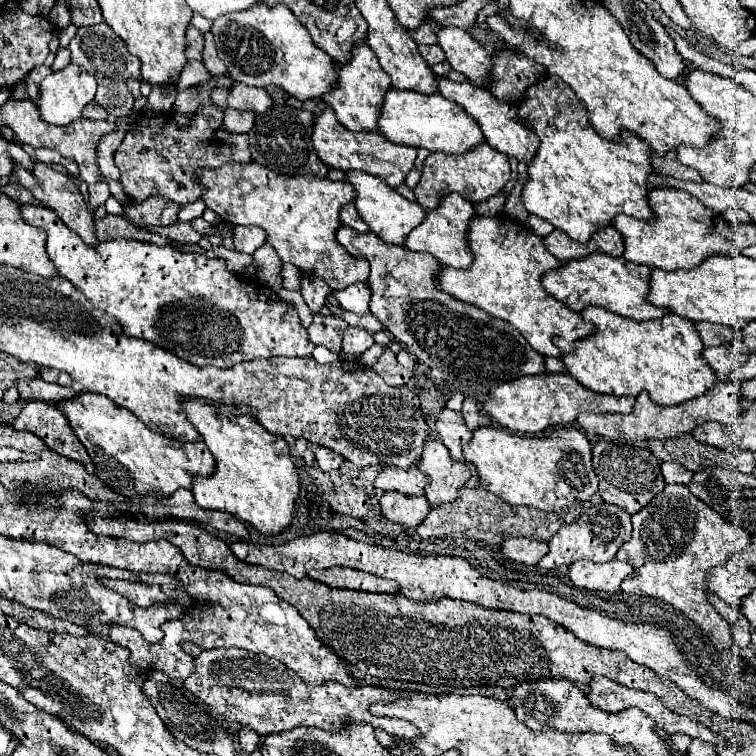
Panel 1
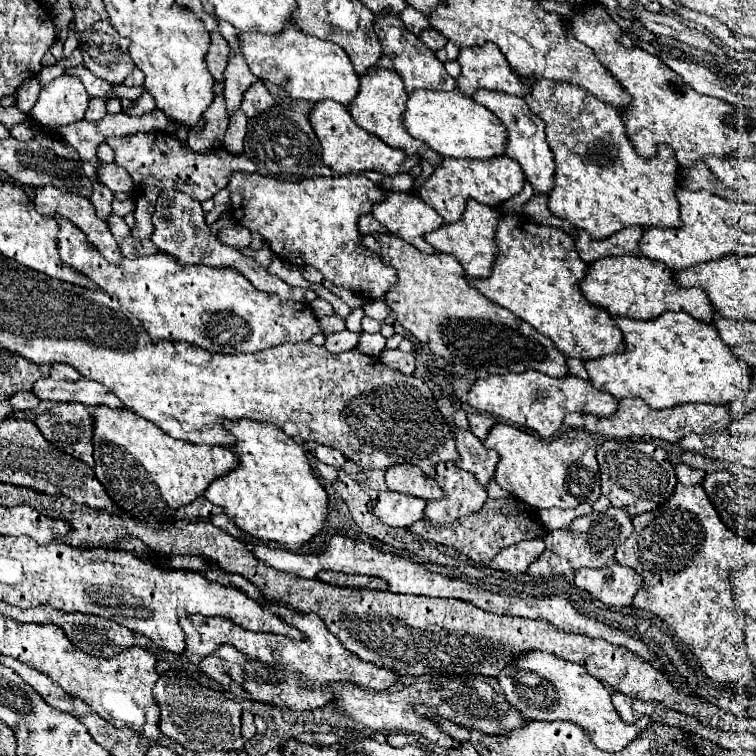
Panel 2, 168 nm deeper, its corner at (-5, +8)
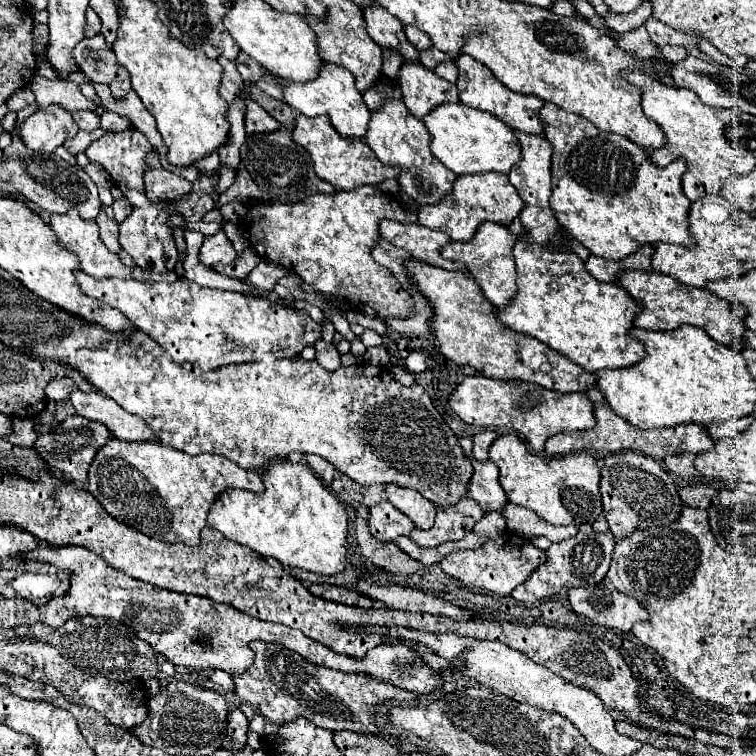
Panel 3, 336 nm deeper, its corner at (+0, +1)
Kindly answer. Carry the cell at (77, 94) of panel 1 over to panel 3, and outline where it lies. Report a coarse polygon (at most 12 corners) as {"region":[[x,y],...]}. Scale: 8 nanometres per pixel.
{"region":[[49,105],[19,129],[25,147],[51,153],[79,131],[69,111]]}

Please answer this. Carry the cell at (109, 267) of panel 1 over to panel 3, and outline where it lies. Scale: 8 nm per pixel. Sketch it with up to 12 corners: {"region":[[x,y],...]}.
{"region":[[93,279],[175,363],[299,357],[307,311],[235,291]]}

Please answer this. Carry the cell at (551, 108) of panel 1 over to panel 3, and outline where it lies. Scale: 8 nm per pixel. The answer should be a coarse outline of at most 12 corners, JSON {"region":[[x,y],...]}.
{"region":[[545,103],[553,213],[595,257],[695,243],[685,159]]}

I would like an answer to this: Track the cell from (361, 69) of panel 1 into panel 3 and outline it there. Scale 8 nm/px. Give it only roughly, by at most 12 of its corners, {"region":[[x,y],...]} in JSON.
{"region":[[403,101],[373,111],[367,145],[403,171],[417,207],[451,193],[455,173]]}

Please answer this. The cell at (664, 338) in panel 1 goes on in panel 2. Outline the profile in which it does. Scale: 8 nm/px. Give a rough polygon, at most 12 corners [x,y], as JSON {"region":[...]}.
{"region":[[686,312],[612,316],[594,388],[662,410],[730,404],[752,370]]}

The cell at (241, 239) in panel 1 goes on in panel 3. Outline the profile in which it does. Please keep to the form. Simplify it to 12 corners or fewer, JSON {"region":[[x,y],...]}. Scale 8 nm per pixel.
{"region":[[223,231],[207,235],[199,261],[207,267],[237,259]]}

